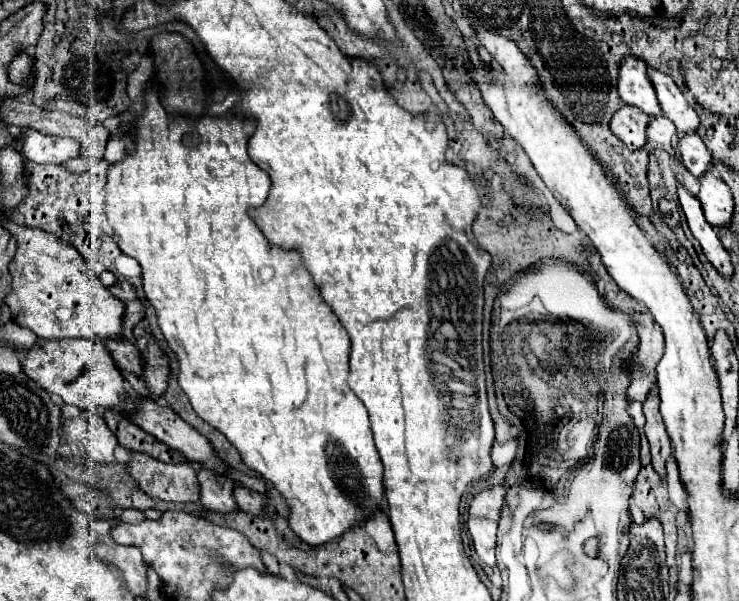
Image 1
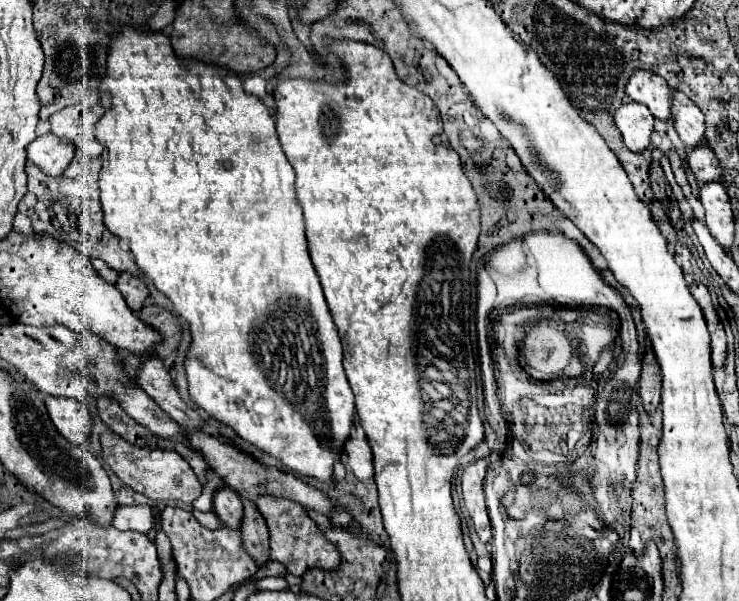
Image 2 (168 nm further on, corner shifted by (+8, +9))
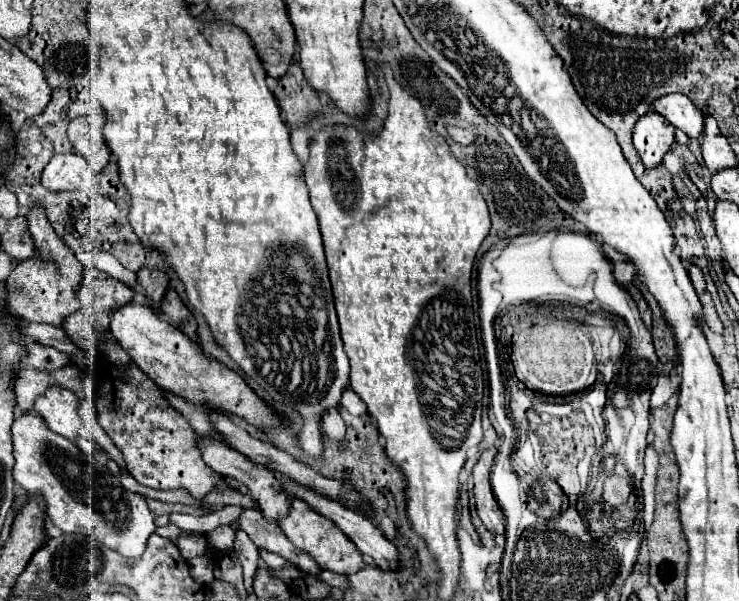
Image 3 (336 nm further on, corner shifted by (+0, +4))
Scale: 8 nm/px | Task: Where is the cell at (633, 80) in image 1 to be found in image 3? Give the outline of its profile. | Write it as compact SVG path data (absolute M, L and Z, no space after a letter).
M665 94L653 100L653 110L667 118L675 128L683 130L689 138L701 138L703 114L685 94Z

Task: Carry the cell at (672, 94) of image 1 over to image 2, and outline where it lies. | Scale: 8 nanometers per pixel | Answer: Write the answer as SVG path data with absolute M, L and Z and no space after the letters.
M683 93L673 95L673 125L685 143L685 147L695 149L707 143L705 139L705 119L701 109Z

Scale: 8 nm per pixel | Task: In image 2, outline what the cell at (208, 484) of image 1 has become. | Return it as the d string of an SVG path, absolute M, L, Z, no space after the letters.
M223 487L223 489L215 491L215 495L213 495L213 511L223 521L225 527L233 527L233 529L241 527L243 505L241 505L239 495L233 489Z

